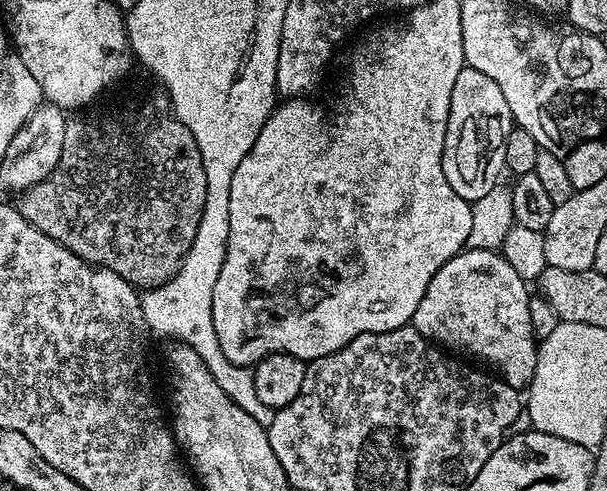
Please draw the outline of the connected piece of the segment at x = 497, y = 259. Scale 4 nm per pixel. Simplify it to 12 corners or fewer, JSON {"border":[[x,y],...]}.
{"border":[[500,252],[435,271],[411,324],[521,391],[539,344]]}

